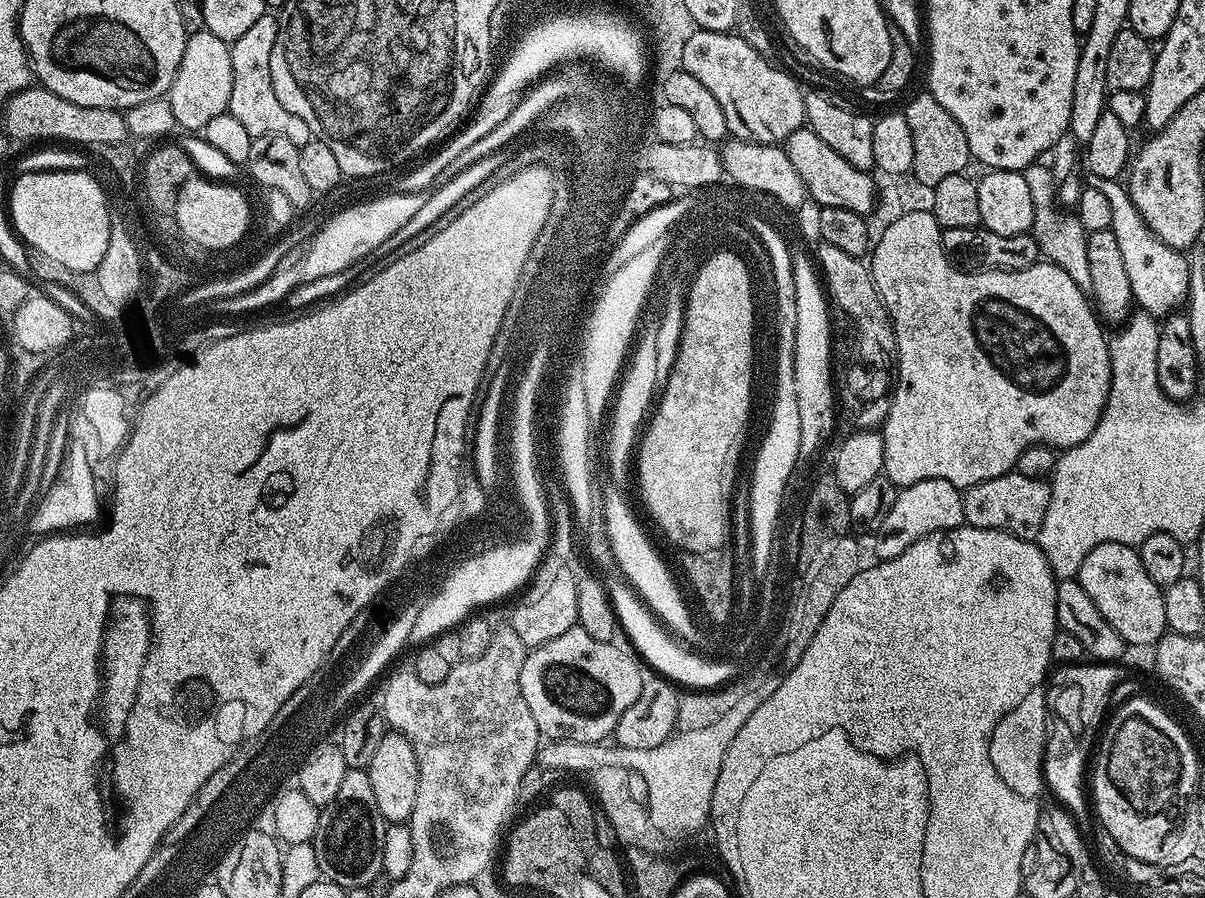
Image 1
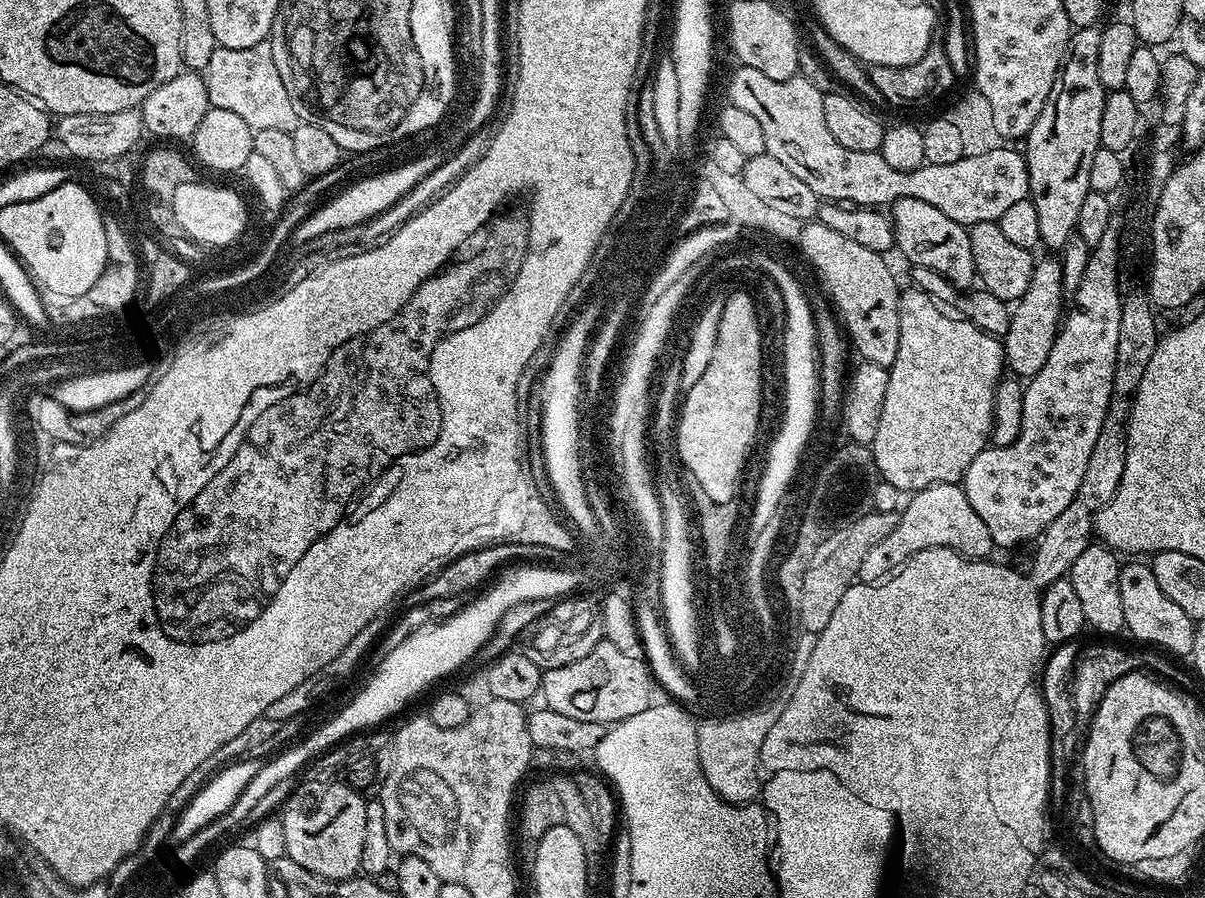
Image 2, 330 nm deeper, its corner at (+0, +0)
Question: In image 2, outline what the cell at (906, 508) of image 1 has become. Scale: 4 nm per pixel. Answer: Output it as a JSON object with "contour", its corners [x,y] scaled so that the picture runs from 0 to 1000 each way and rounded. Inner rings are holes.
{"contour":[[[776,539],[766,543],[764,548],[756,549],[746,573],[745,586],[729,608],[725,608],[719,621],[715,621],[713,645],[716,649],[733,647],[738,639],[743,638],[747,629],[751,628],[754,619],[769,610],[788,610],[804,621],[820,621],[824,618],[822,590],[818,590],[818,585],[815,577],[812,577],[808,563],[805,563],[797,539]]]}

